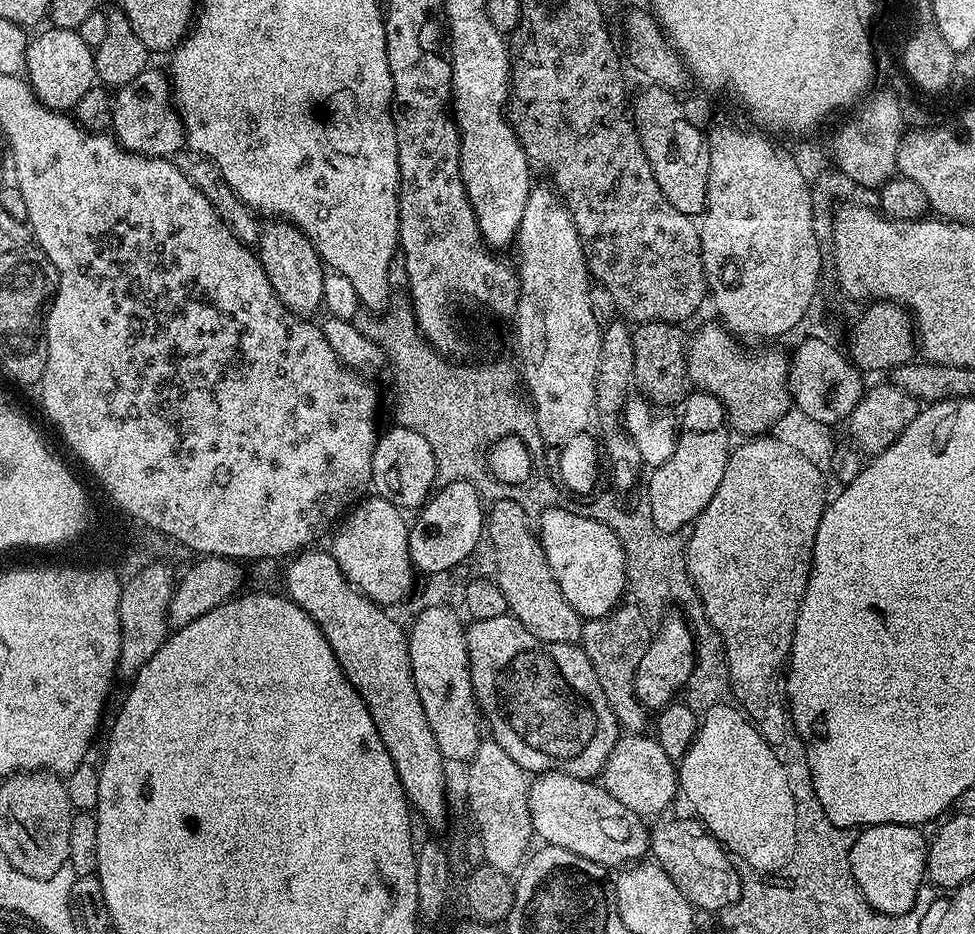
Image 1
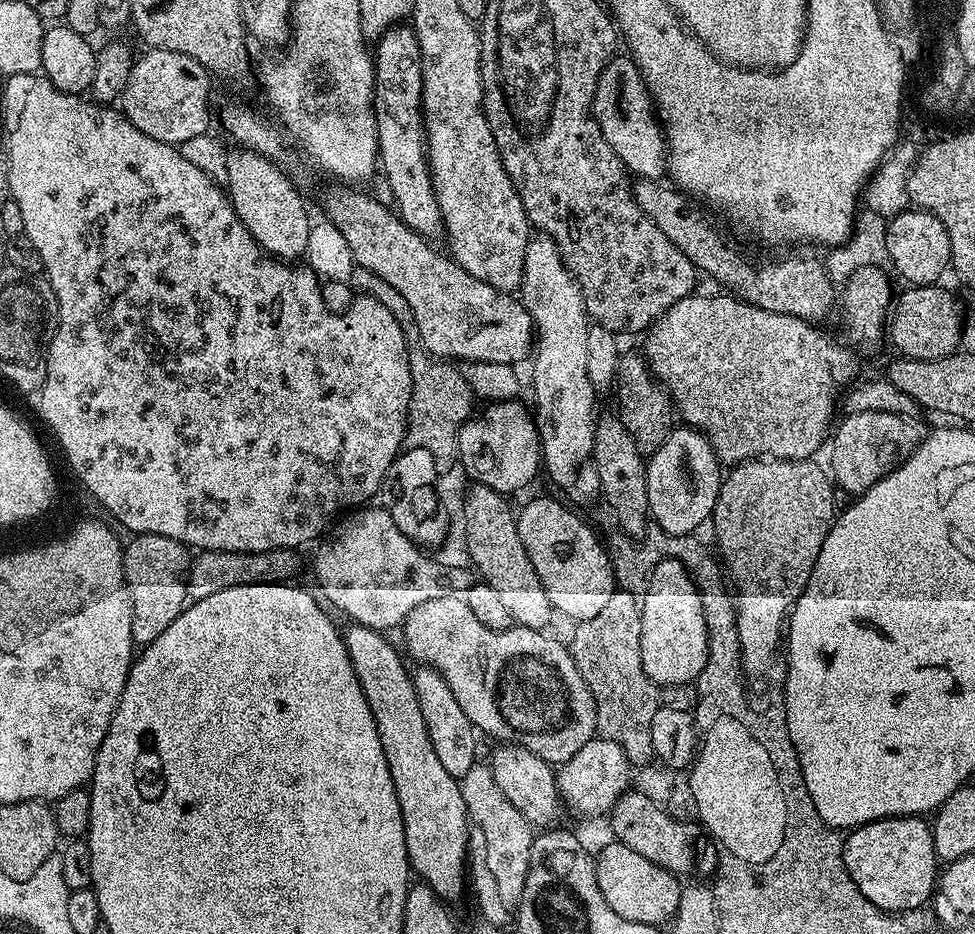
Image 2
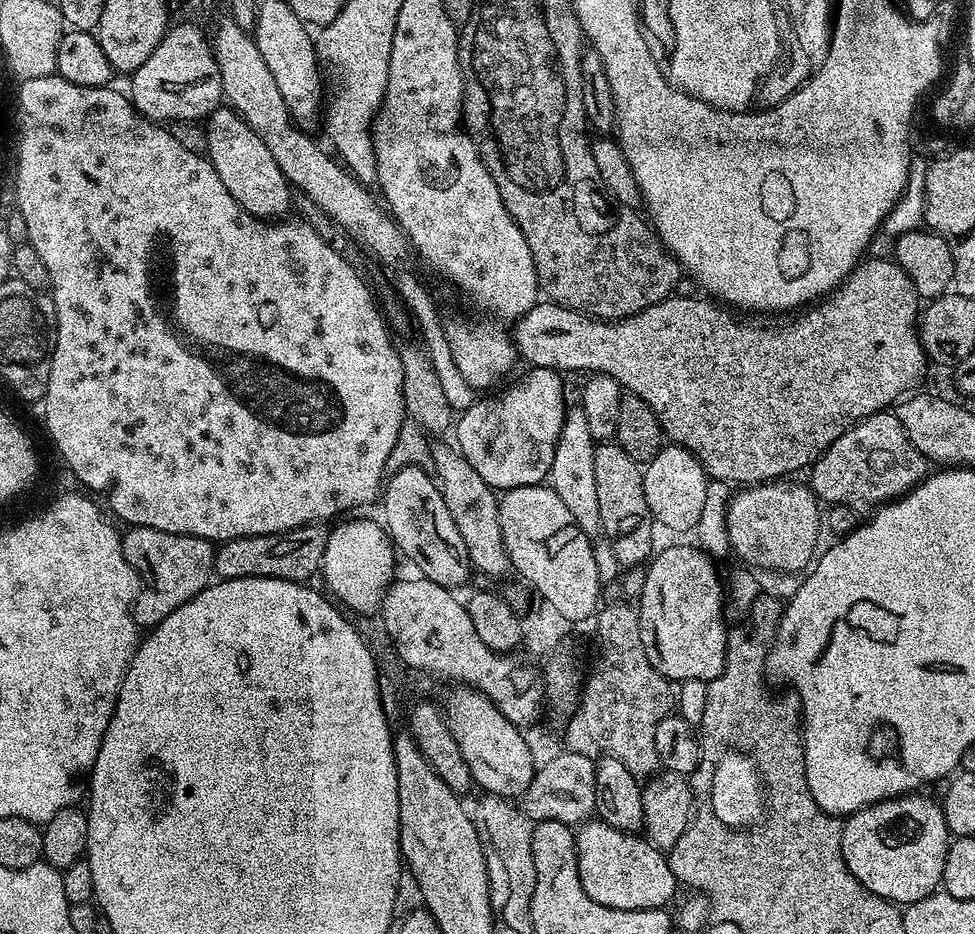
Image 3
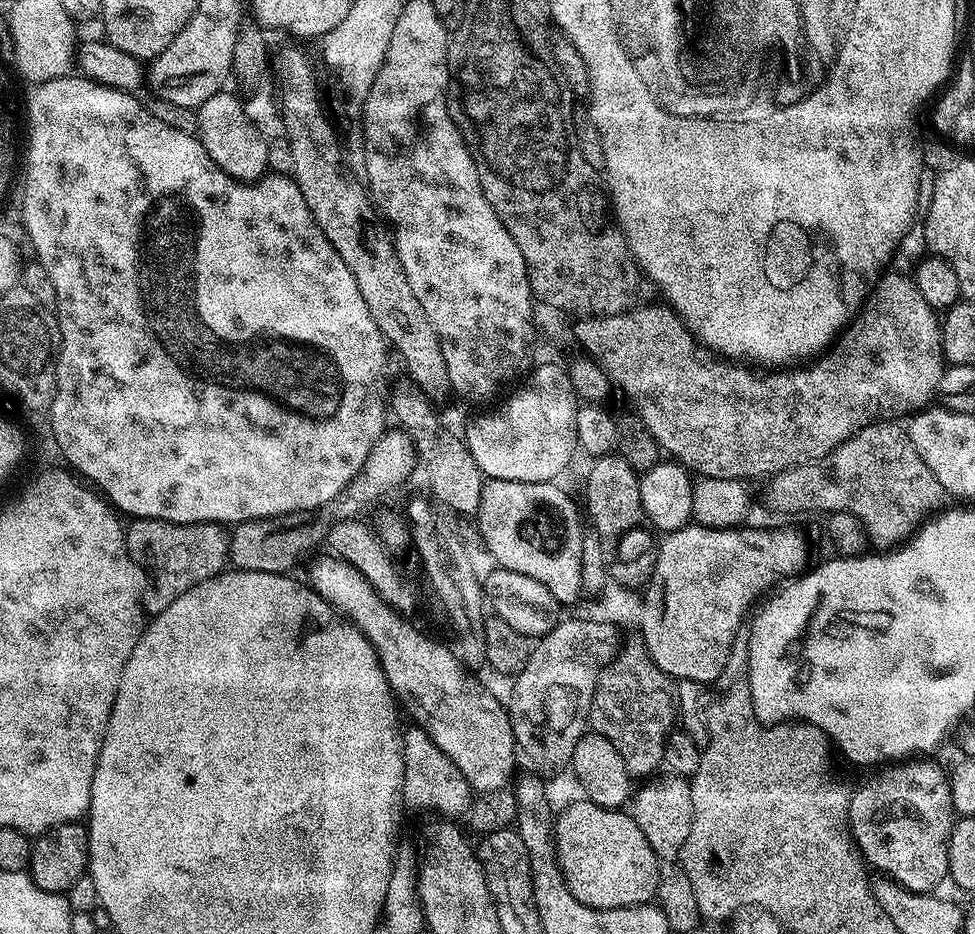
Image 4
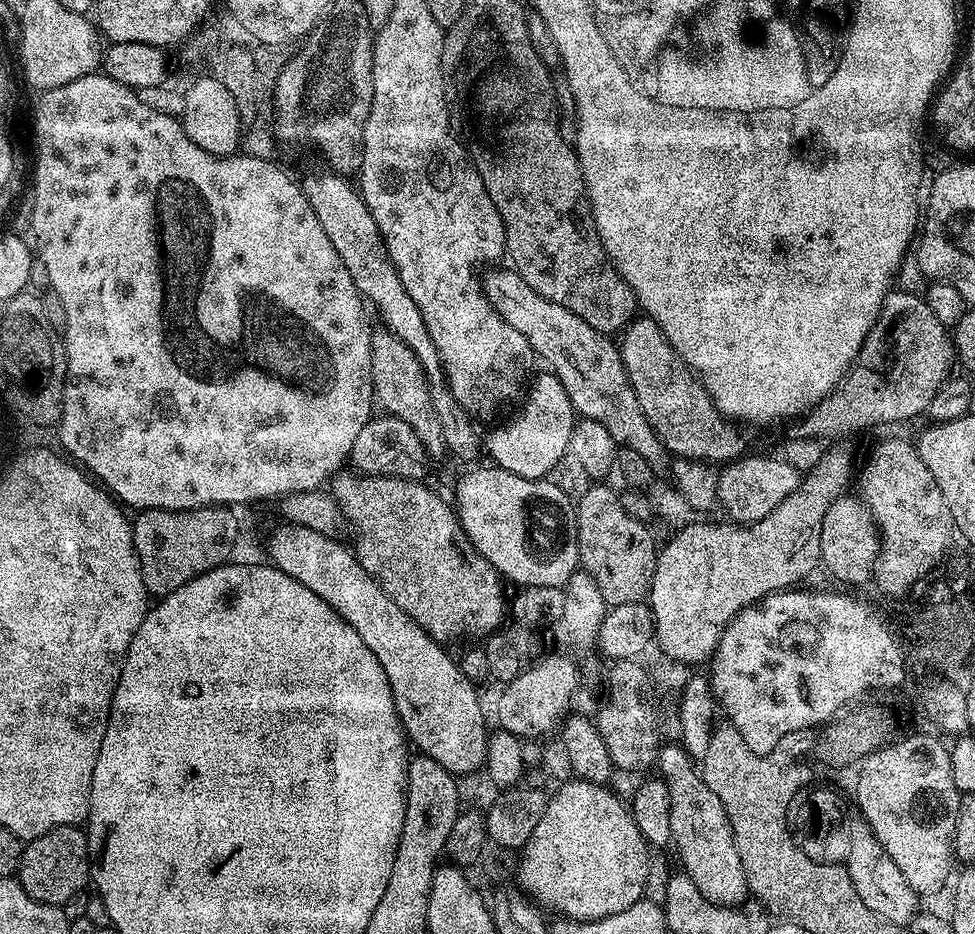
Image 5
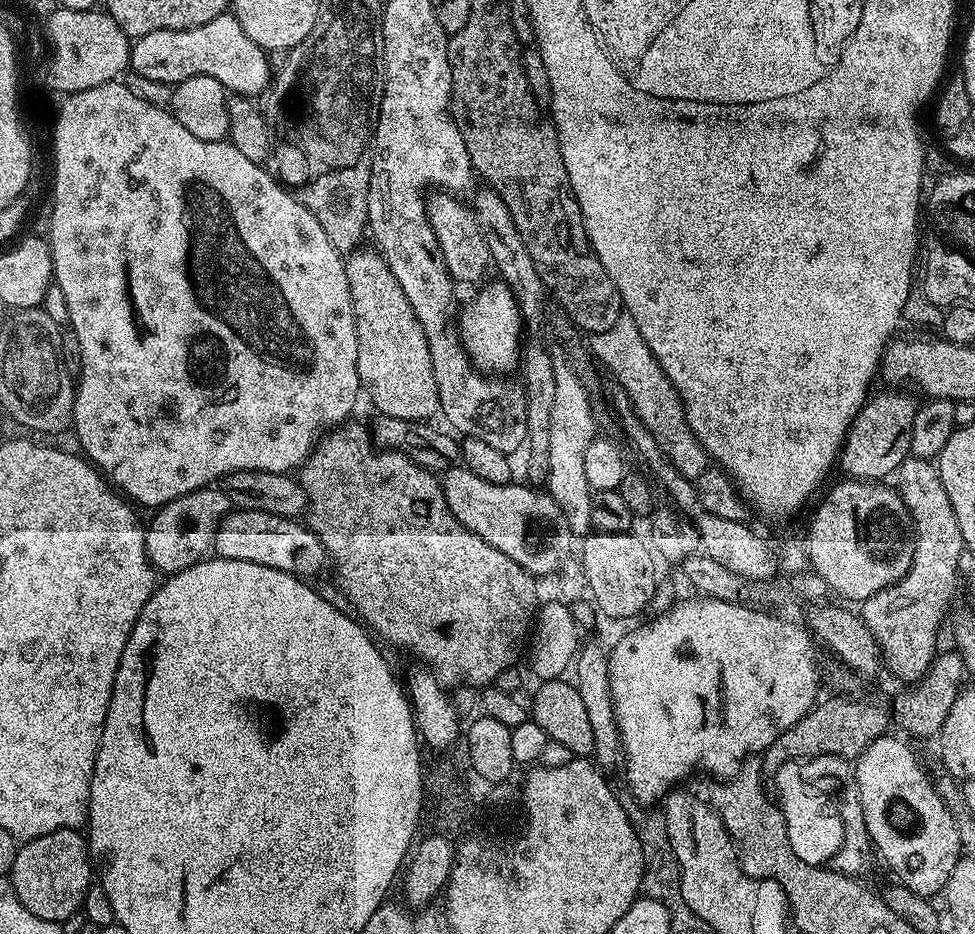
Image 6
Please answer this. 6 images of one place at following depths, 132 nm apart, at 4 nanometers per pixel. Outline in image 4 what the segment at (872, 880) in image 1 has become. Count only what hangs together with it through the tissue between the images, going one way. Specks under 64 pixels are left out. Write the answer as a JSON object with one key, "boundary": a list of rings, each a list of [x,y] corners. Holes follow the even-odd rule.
{"boundary":[[[908,758],[881,767],[877,776],[852,792],[848,811],[852,837],[865,861],[887,879],[921,894],[936,890],[948,876],[948,843],[954,823],[949,773],[928,759],[932,758]]]}

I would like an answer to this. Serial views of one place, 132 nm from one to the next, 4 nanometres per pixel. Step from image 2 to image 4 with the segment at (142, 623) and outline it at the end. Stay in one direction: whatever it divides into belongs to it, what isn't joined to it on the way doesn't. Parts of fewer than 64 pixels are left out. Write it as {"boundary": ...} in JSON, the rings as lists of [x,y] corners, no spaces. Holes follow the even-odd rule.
{"boundary":[[[136,518],[127,525],[124,541],[130,558],[144,572],[146,583],[142,602],[144,611],[155,614],[166,610],[174,598],[186,594],[198,582],[206,582],[229,567],[229,529],[222,524],[179,524],[154,518]]]}

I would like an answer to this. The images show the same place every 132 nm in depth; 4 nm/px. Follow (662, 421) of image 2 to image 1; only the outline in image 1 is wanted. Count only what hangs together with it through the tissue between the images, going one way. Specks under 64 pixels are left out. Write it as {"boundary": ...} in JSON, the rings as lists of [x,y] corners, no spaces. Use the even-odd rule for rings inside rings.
{"boundary":[[[646,322],[636,324],[632,328],[632,341],[634,342],[634,374],[632,375],[635,387],[641,388],[643,395],[651,403],[657,406],[672,406],[668,404],[683,405],[685,396],[690,391],[690,381],[688,379],[688,357],[686,355],[686,336],[680,333],[681,329],[674,324],[666,322]]]}

